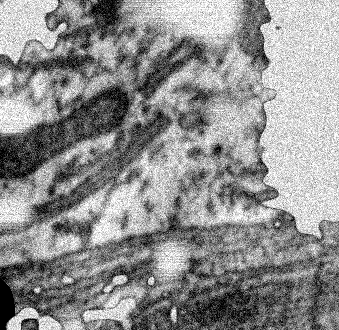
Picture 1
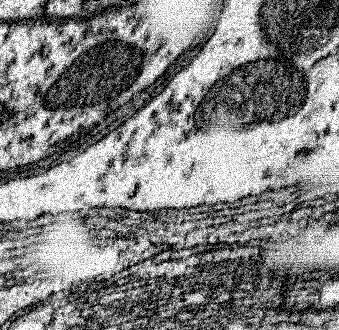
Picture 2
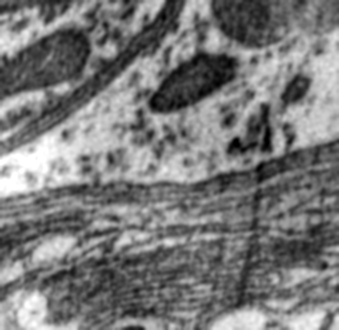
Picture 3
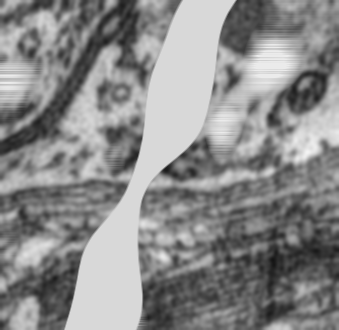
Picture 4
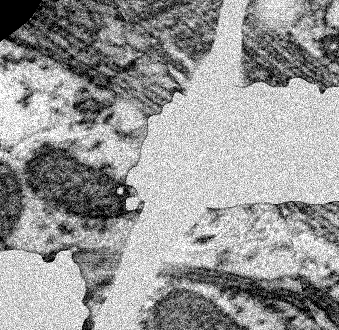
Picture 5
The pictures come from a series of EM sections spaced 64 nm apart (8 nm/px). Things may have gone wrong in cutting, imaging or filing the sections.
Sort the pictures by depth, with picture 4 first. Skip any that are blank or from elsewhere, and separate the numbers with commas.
4, 1, 3, 5, 2

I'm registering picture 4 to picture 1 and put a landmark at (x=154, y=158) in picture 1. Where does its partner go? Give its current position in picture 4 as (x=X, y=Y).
(x=77, y=115)

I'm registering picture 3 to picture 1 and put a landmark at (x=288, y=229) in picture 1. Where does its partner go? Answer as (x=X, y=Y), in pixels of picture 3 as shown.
(x=225, y=192)

